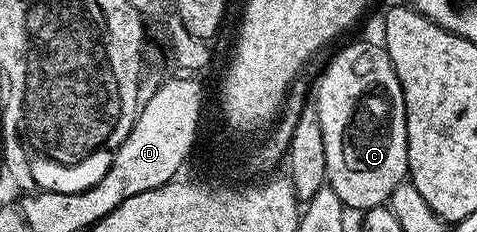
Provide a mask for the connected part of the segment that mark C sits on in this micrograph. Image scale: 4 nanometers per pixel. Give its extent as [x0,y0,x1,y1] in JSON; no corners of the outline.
[313,42,409,212]

